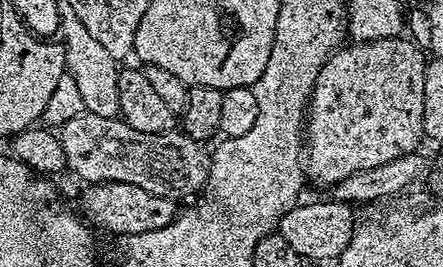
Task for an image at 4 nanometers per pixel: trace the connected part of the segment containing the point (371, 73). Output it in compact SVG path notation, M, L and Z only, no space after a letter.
M397 37L394 39L379 39L369 43L359 41L349 42L349 47L333 50L326 59L319 64L314 78L310 83L310 98L306 103L306 169L308 165L308 179L320 187L335 188L336 184L346 181L346 177L354 177L363 171L378 169L395 159L402 159L413 154L412 151L419 145L424 133L424 65L426 62L421 48L415 43Z

